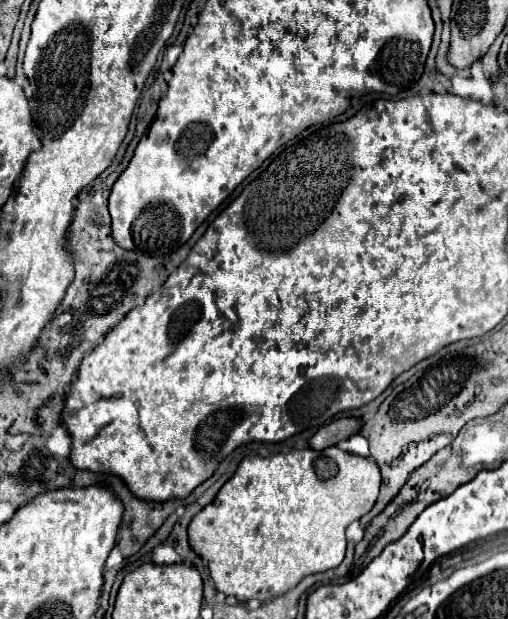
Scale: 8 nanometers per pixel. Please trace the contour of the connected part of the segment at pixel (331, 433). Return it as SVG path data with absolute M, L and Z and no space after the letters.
M339 418L323 428L317 430L317 434L309 440L309 446L315 450L323 450L327 446L335 446L341 440L347 440L351 434L357 434L361 430L359 418Z

